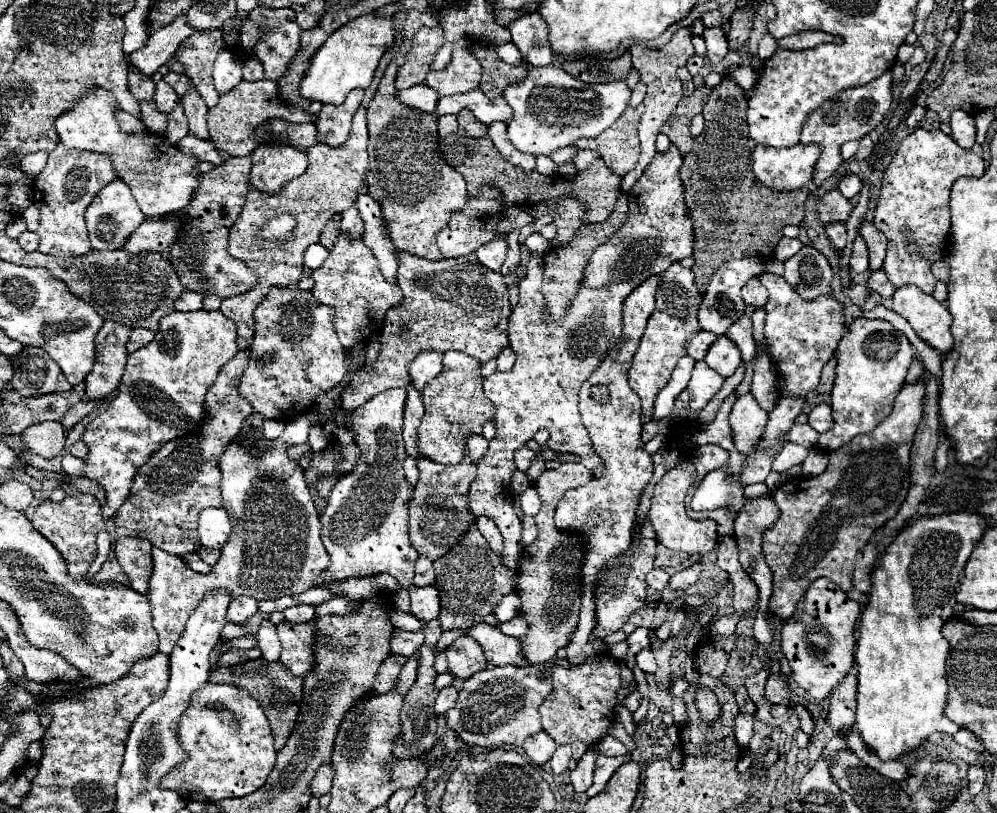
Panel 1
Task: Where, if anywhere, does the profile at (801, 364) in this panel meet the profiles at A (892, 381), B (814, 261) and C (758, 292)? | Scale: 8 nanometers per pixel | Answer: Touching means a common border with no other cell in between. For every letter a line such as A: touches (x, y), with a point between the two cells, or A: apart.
A: touches (837, 344)
B: touches (798, 293)
C: touches (764, 288)

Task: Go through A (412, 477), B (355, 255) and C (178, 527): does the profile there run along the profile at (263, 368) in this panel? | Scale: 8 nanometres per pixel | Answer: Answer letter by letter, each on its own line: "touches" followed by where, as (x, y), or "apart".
A: apart
B: touches (333, 319)
C: touches (240, 379)

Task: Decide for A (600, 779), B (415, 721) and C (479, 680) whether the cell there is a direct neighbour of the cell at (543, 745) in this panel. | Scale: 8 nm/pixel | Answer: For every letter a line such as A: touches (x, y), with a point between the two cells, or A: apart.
A: apart
B: apart
C: touches (531, 736)

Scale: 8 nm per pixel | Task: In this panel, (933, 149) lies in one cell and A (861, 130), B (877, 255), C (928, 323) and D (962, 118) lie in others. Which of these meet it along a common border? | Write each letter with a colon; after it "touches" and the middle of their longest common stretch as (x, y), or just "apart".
A: apart
B: touches (886, 240)
C: touches (915, 286)
D: touches (958, 144)

